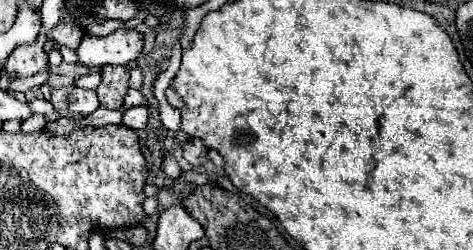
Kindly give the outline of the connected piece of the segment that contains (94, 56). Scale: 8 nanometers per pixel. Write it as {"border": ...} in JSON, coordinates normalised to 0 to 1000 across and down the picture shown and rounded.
{"border":[[[252,112],[218,152],[205,144],[180,144],[175,168],[163,192],[167,256],[188,272],[214,272],[222,256],[260,264],[277,240],[285,240],[302,200],[298,136],[285,120]]]}

